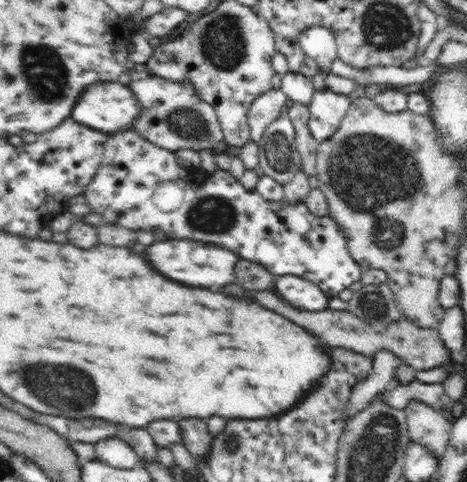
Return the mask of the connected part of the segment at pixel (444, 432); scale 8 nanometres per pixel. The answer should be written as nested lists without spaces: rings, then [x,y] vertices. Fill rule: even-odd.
[[[418,400],[410,401],[403,412],[411,440],[426,447],[440,460],[451,433],[451,424],[445,412],[436,411]]]

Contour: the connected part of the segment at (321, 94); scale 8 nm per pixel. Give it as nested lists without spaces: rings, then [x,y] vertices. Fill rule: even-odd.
[[[317,84],[309,102],[309,130],[316,142],[334,136],[351,100],[348,95],[322,88]]]

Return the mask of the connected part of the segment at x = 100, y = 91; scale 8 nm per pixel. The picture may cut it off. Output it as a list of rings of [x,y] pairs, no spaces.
[[[119,81],[92,83],[84,89],[72,107],[71,117],[81,125],[100,130],[110,136],[122,130],[133,129],[133,122],[139,117],[141,106],[128,86]]]

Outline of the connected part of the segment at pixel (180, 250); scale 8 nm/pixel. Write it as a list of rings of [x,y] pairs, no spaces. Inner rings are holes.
[[[162,240],[154,242],[152,246],[146,246],[146,260],[156,268],[160,274],[168,276],[170,280],[184,282],[190,286],[224,286],[234,282],[234,264],[238,258],[237,254],[205,242],[196,242],[196,240]]]

